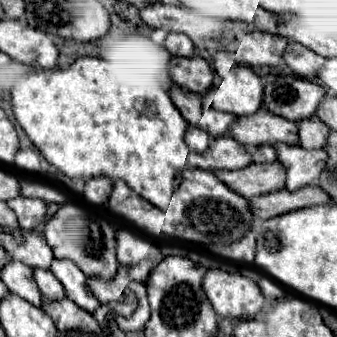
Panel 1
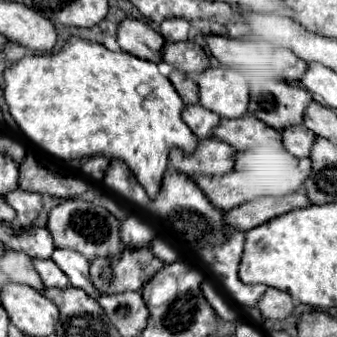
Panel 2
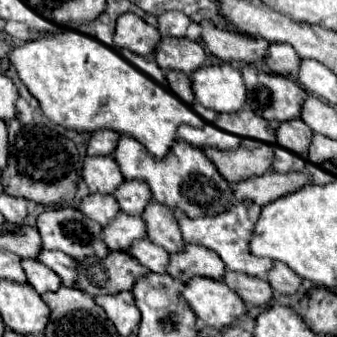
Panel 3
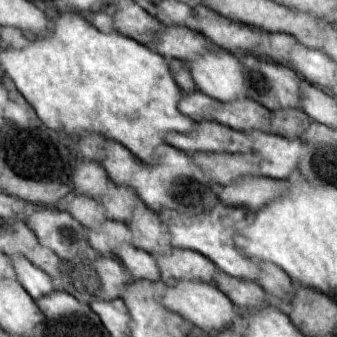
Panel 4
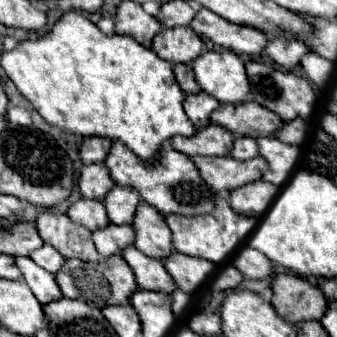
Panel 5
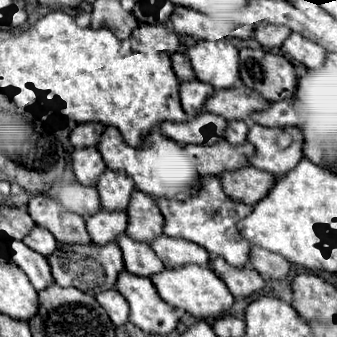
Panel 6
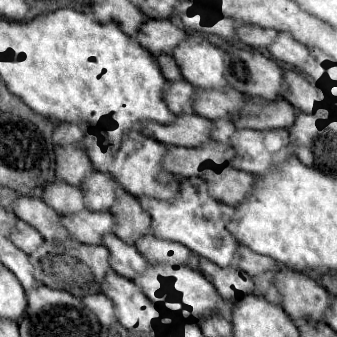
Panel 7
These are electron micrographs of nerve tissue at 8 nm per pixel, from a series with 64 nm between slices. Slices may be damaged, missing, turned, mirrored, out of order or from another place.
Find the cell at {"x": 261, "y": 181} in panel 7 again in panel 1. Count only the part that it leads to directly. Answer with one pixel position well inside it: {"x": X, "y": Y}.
{"x": 335, "y": 255}

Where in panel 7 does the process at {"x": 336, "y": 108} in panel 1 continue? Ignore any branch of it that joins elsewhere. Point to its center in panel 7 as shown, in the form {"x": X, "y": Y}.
{"x": 295, "y": 87}

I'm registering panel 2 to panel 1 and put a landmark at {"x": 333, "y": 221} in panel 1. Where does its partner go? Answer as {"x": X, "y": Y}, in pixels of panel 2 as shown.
{"x": 328, "y": 226}

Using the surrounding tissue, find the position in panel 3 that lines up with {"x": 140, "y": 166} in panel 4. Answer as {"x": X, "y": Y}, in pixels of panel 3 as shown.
{"x": 146, "y": 155}

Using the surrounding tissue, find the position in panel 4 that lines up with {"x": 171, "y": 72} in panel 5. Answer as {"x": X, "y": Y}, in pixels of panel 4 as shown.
{"x": 162, "y": 66}

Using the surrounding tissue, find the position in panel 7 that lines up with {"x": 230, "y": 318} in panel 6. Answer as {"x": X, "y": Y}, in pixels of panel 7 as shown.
{"x": 221, "y": 321}

